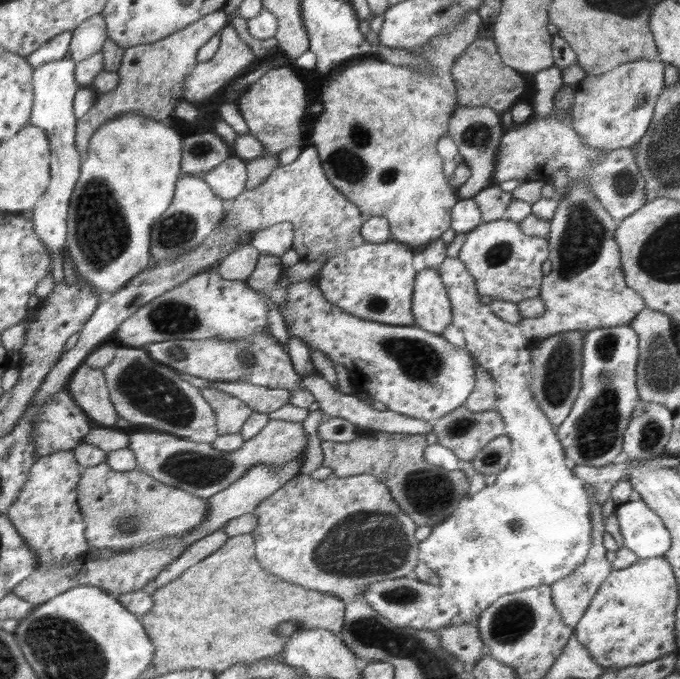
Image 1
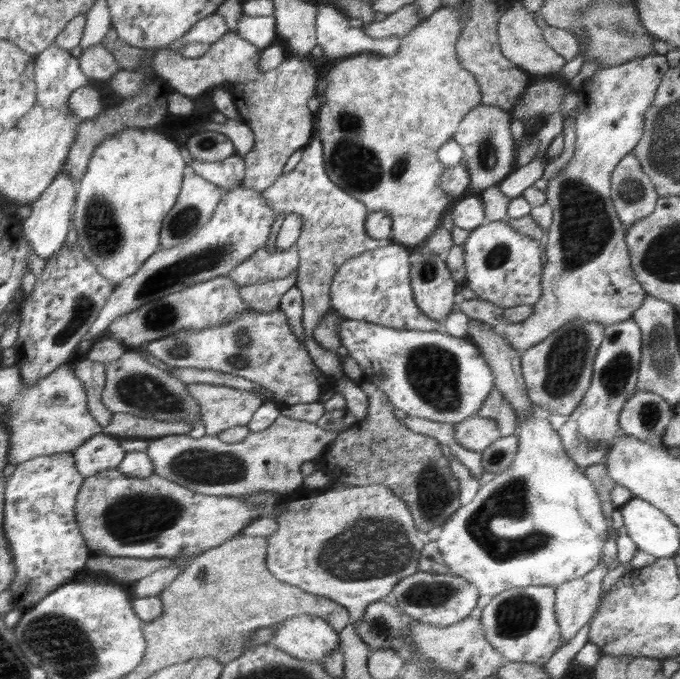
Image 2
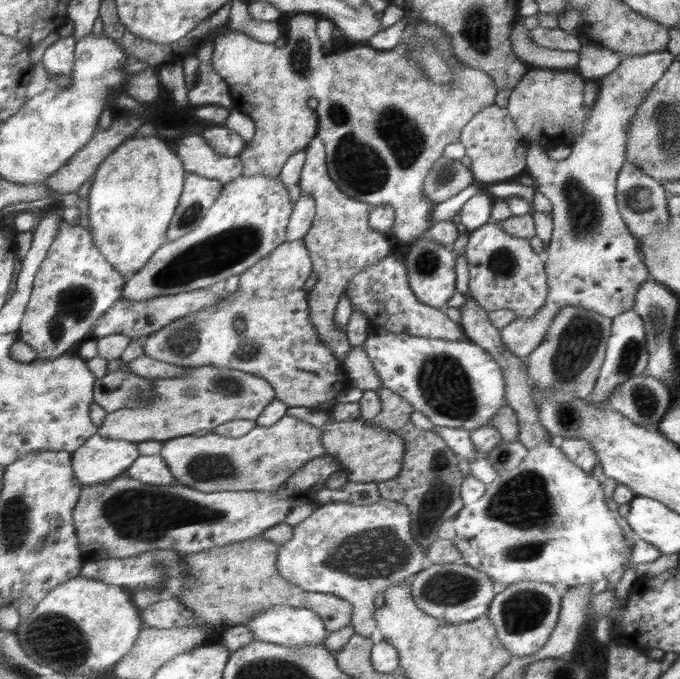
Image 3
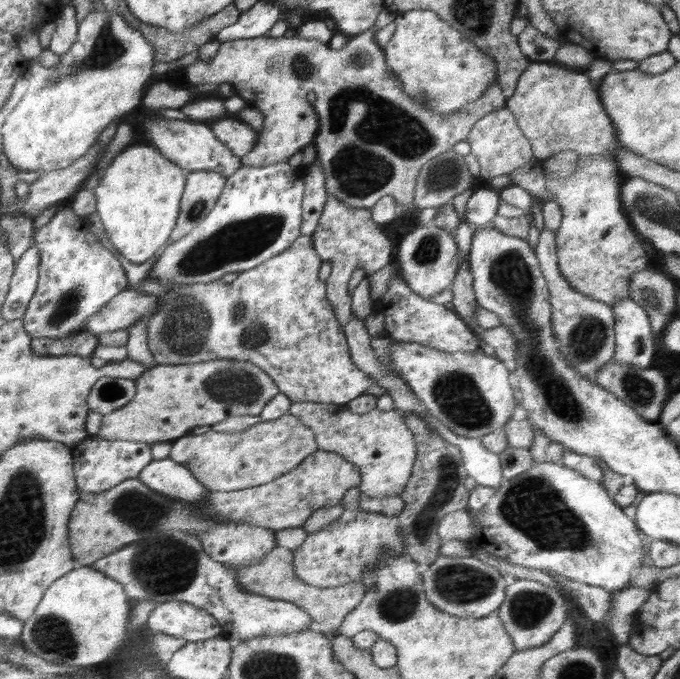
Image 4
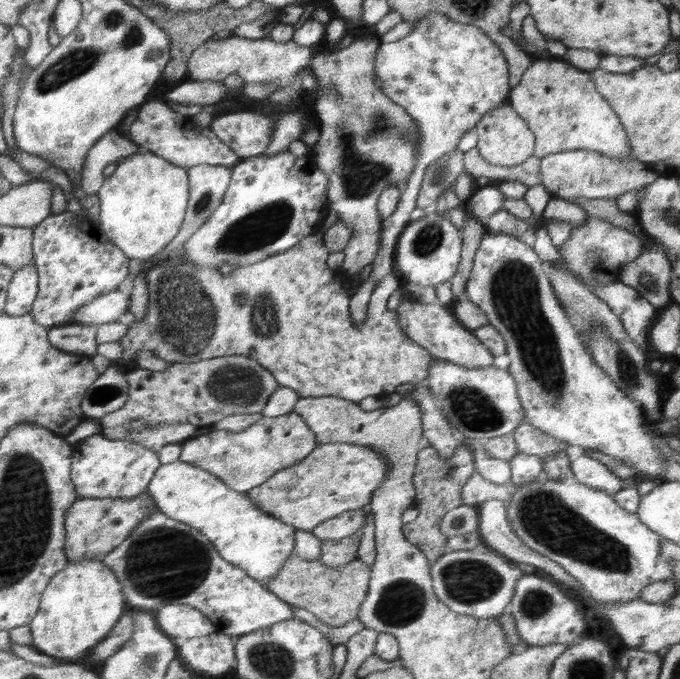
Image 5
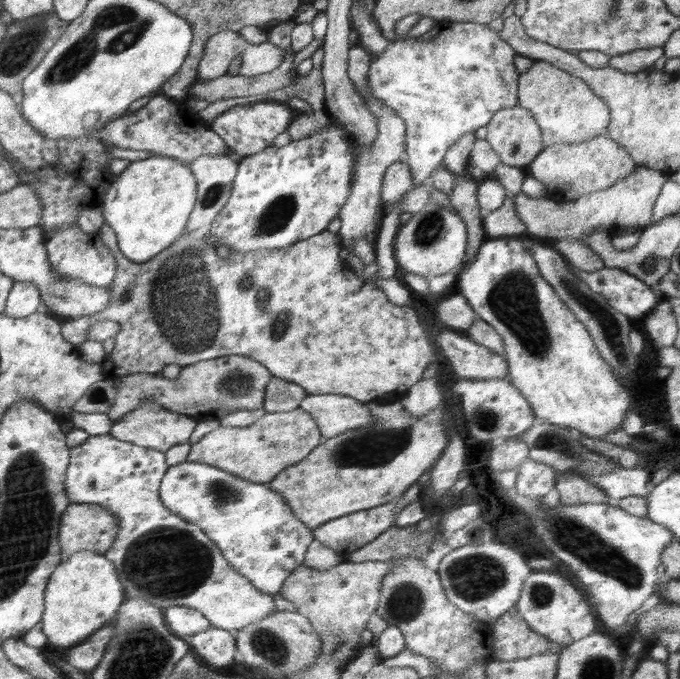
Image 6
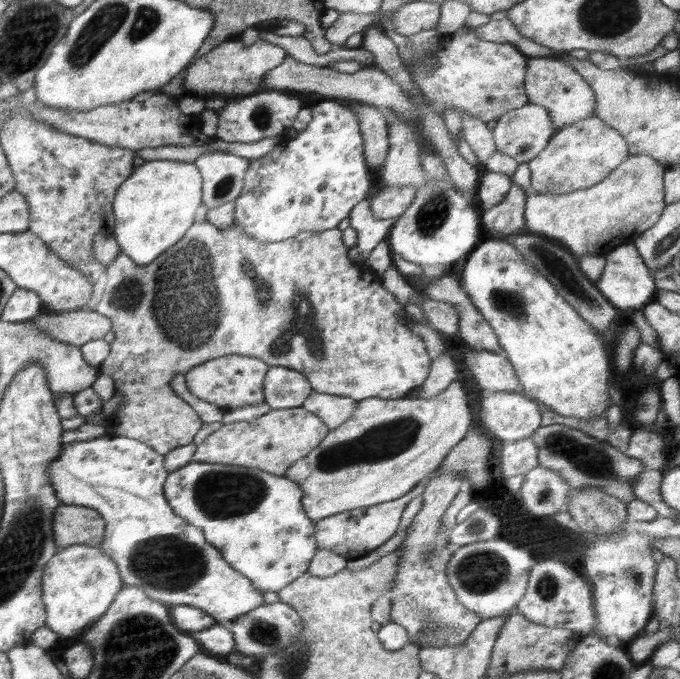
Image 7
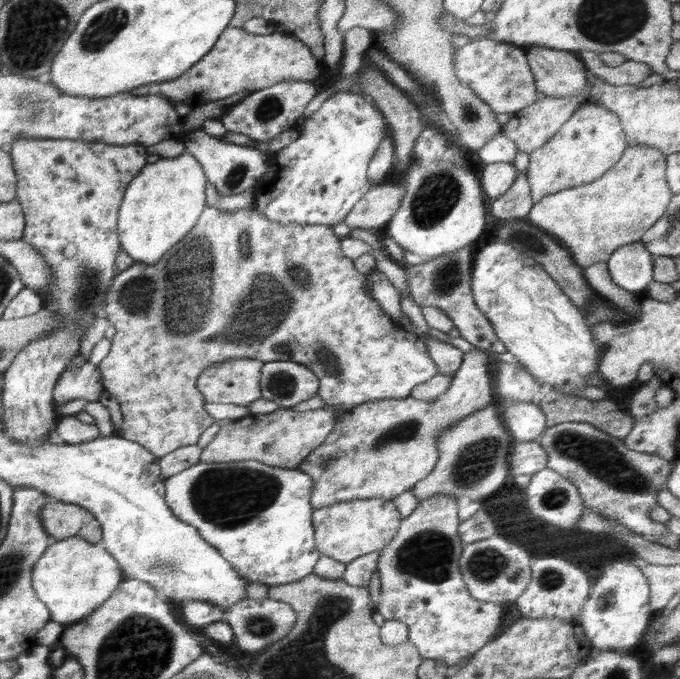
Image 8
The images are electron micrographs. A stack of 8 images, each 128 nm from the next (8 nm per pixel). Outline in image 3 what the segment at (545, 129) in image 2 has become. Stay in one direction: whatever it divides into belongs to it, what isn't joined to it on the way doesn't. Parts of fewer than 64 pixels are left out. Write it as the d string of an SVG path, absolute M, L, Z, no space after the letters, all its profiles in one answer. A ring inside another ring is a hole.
M515 177L510 180L504 180L498 183L480 183L474 182L464 188L460 194L456 194L453 198L445 200L440 204L434 205L431 210L431 221L432 224L442 222L444 220L452 220L453 216L456 215L459 210L462 210L464 203L476 195L480 191L486 191L490 195L494 195L494 198L499 198L505 200L510 194L518 194L518 197L526 199L531 204L531 209L529 213L532 215L534 211L533 202L531 200L536 194L534 188L530 186L525 186L519 181L515 181Z

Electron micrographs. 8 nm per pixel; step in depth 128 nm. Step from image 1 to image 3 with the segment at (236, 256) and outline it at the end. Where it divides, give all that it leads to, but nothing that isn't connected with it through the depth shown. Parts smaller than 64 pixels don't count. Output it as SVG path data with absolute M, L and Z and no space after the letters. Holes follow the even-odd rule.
M303 239L294 240L292 242L284 241L280 246L274 248L266 256L263 256L256 264L253 264L248 270L239 274L239 287L231 295L221 298L220 302L207 306L202 310L197 310L193 314L187 314L184 318L175 320L172 324L165 326L162 330L155 332L148 336L146 345L144 346L143 354L152 357L154 360L175 364L179 367L198 367L206 366L221 366L222 368L232 368L240 372L247 372L266 380L272 386L276 399L286 404L289 408L306 407L308 409L314 408L318 404L331 404L332 406L337 403L337 397L340 393L344 393L350 386L348 385L347 376L344 373L342 364L333 356L332 351L323 343L319 338L319 334L315 332L313 324L309 321L309 308L307 296L309 292L303 291L302 287L304 282L311 276L312 261Z

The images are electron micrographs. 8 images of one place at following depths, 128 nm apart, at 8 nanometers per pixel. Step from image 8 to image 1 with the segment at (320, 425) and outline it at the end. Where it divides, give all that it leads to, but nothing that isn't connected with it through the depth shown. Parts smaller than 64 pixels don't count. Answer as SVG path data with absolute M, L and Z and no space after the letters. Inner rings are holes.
M276 420L269 421L269 424L258 435L245 441L238 450L226 453L222 452L222 450L216 450L210 443L193 442L186 438L179 438L155 430L128 431L127 433L128 439L130 439L127 449L132 450L132 453L134 453L137 469L164 484L185 490L198 498L204 499L209 499L213 494L236 482L236 480L244 476L246 470L250 470L256 464L264 464L264 466L272 466L274 470L280 470L282 466L286 466L286 462L292 462L298 456L303 456L306 452L306 444L309 441L302 423Z

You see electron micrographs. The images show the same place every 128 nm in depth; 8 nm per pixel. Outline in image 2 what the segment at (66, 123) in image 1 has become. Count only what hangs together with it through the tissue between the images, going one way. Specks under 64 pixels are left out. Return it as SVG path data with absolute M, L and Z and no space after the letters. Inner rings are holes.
M51 45L35 57L33 79L37 86L36 103L50 110L67 106L76 88L94 84L80 70L79 60L58 45ZM62 168L45 193L31 204L30 216L26 221L22 221L27 237L30 242L33 242L34 250L44 260L53 258L66 242L66 234L68 234L69 226L71 226L71 214L73 213L75 197L78 192L77 185L76 180Z

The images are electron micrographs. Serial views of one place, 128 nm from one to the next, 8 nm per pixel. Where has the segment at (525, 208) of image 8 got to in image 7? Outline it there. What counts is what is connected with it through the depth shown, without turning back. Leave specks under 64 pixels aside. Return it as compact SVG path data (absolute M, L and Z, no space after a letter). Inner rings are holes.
M513 183L506 197L496 206L482 210L480 221L482 230L486 230L492 236L508 236L508 234L520 233L525 227L524 209L527 190Z

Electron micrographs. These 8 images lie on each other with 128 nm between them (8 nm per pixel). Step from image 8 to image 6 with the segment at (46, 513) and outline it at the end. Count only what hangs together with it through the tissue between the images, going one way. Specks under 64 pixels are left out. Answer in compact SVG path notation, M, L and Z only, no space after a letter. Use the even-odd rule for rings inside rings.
M70 504L61 519L61 550L66 550L66 558L86 549L104 555L116 541L118 523L118 517L101 504Z

